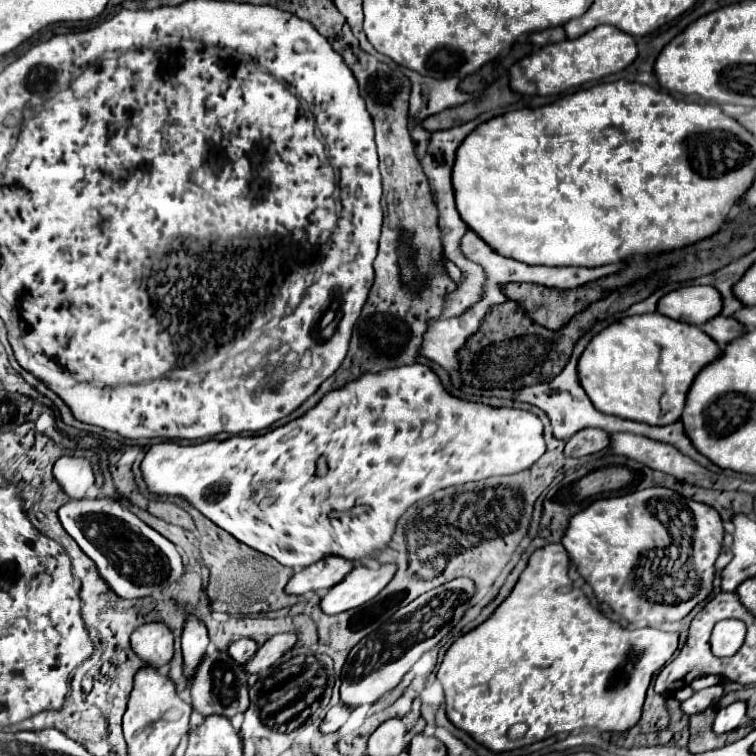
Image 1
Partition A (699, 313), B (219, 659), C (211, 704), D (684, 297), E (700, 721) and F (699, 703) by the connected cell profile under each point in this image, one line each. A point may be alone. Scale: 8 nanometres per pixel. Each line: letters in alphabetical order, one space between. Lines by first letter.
A D
B C
E
F

